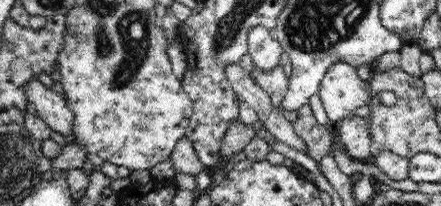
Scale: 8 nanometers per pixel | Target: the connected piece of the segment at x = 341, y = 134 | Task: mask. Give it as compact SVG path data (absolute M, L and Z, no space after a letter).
M352 115L340 120L340 125L338 125L337 137L340 138L342 151L356 160L365 162L371 159L372 136L370 134L368 118Z

